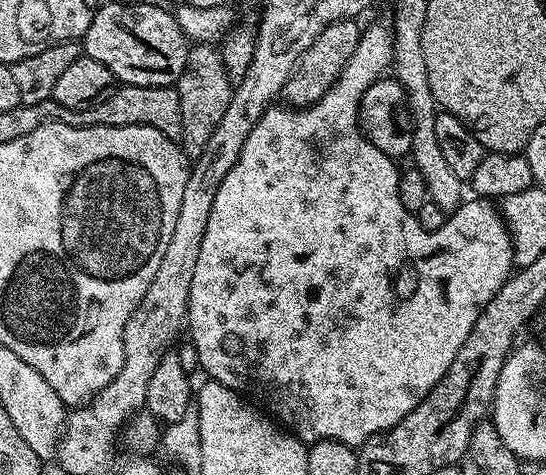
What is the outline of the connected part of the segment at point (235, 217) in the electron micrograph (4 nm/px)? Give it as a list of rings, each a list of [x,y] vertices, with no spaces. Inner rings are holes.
[[[374,22],[370,27],[365,27],[362,30],[360,40],[356,44],[356,52],[352,52],[352,56],[344,64],[344,68],[332,84],[332,88],[328,88],[328,92],[324,92],[324,96],[320,96],[320,100],[316,100],[316,104],[297,108],[289,104],[275,104],[266,109],[264,116],[260,116],[260,120],[256,120],[256,128],[252,128],[252,132],[248,132],[248,140],[244,140],[244,148],[240,148],[240,156],[236,160],[236,164],[232,164],[232,170],[224,176],[224,180],[220,180],[220,186],[216,188],[216,198],[212,200],[212,210],[208,212],[208,224],[204,227],[204,238],[200,240],[200,254],[196,256],[196,268],[192,272],[192,288],[186,305],[185,325],[188,327],[188,340],[196,348],[199,367],[203,371],[206,369],[210,373],[207,375],[213,381],[224,384],[229,390],[236,390],[247,399],[253,400],[267,415],[273,416],[294,437],[301,438],[307,444],[319,442],[320,440],[336,440],[342,442],[345,446],[358,448],[369,438],[374,437],[375,434],[386,433],[386,431],[391,430],[398,424],[404,416],[408,416],[408,412],[412,412],[412,408],[440,382],[444,372],[448,372],[448,368],[452,366],[452,360],[456,360],[456,352],[460,352],[460,348],[464,346],[464,340],[468,340],[480,312],[484,312],[488,300],[492,300],[492,296],[496,296],[496,292],[500,292],[500,288],[508,281],[515,269],[510,233],[506,230],[506,223],[502,220],[499,207],[493,201],[483,200],[477,196],[471,197],[471,202],[469,200],[463,201],[458,209],[447,217],[444,228],[436,228],[436,232],[428,232],[424,228],[420,228],[417,217],[411,211],[406,210],[404,204],[400,204],[400,192],[398,191],[400,171],[395,159],[389,158],[384,152],[380,152],[380,148],[376,148],[376,144],[372,144],[372,140],[368,140],[358,126],[358,109],[364,92],[368,92],[371,84],[377,78],[383,77],[391,69],[393,60],[393,29],[387,23],[385,26],[382,22]]]

